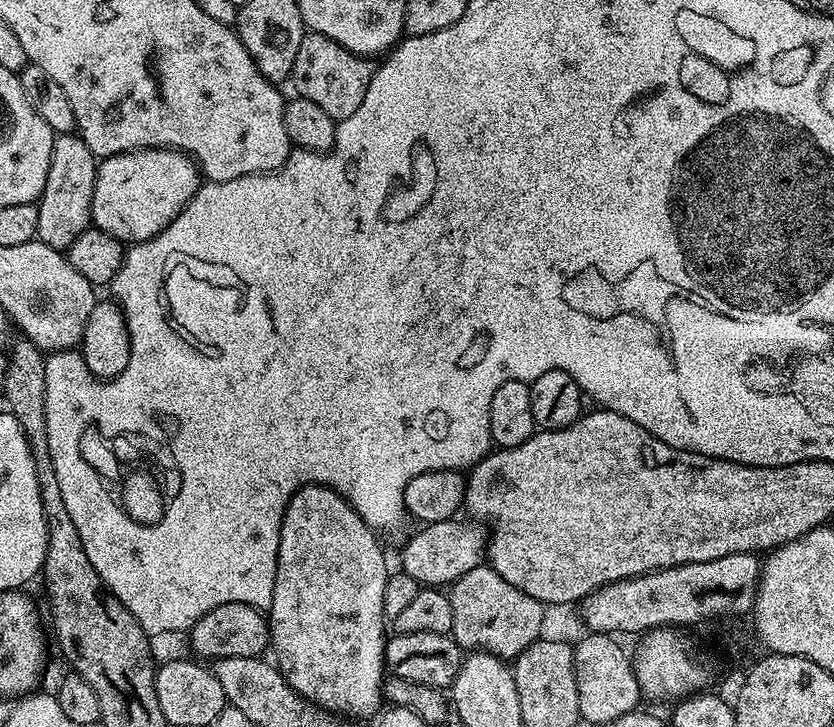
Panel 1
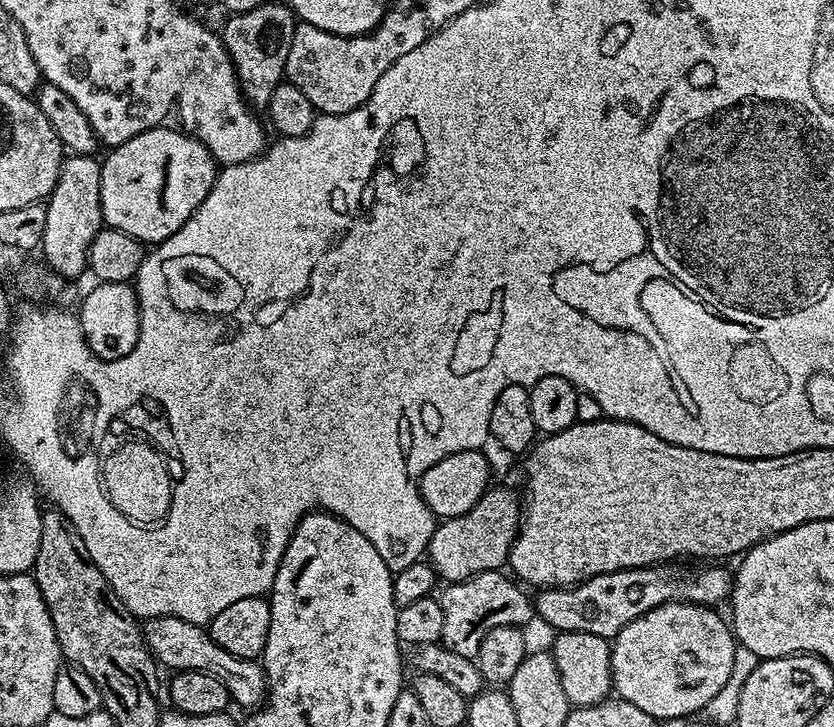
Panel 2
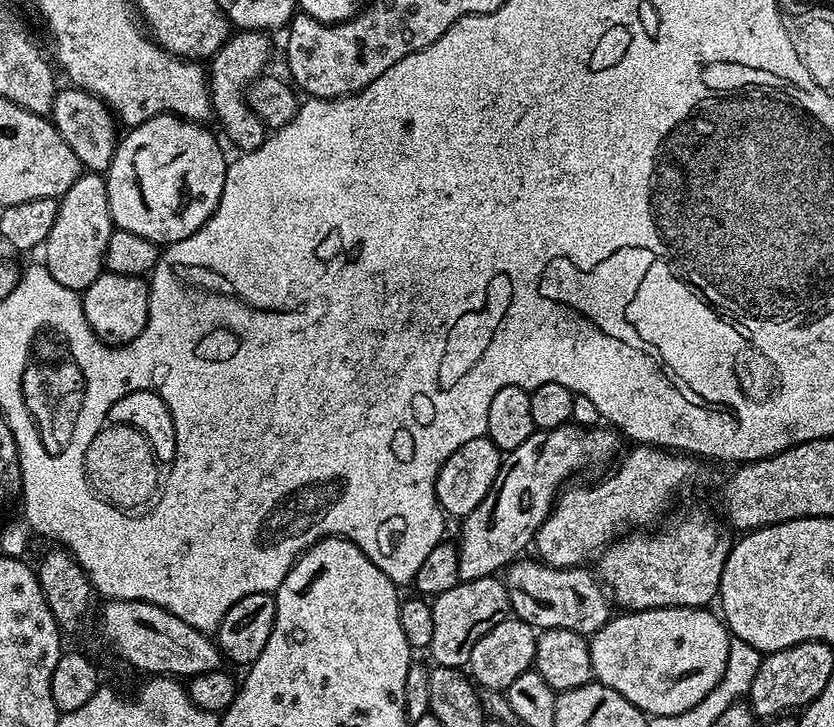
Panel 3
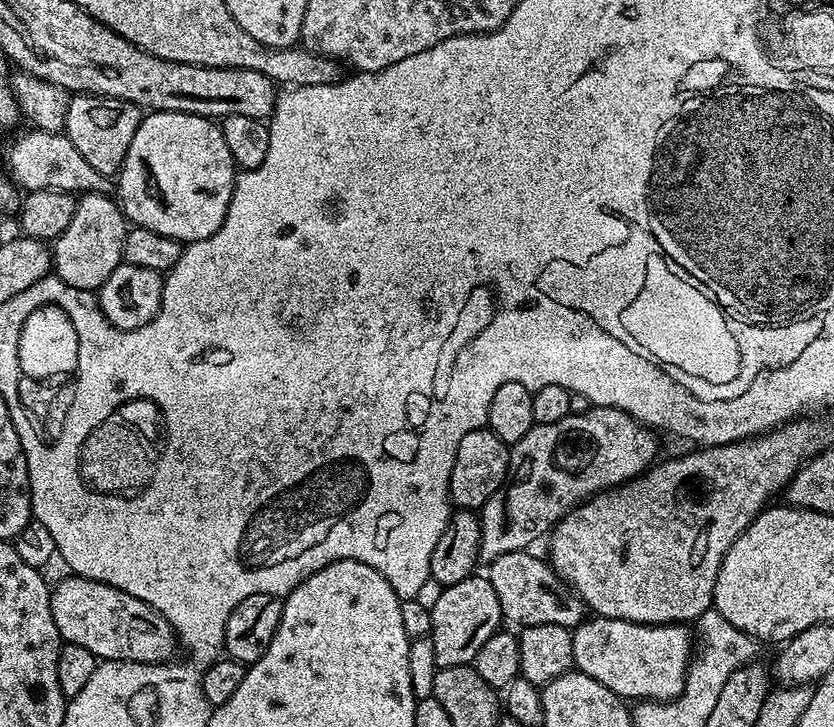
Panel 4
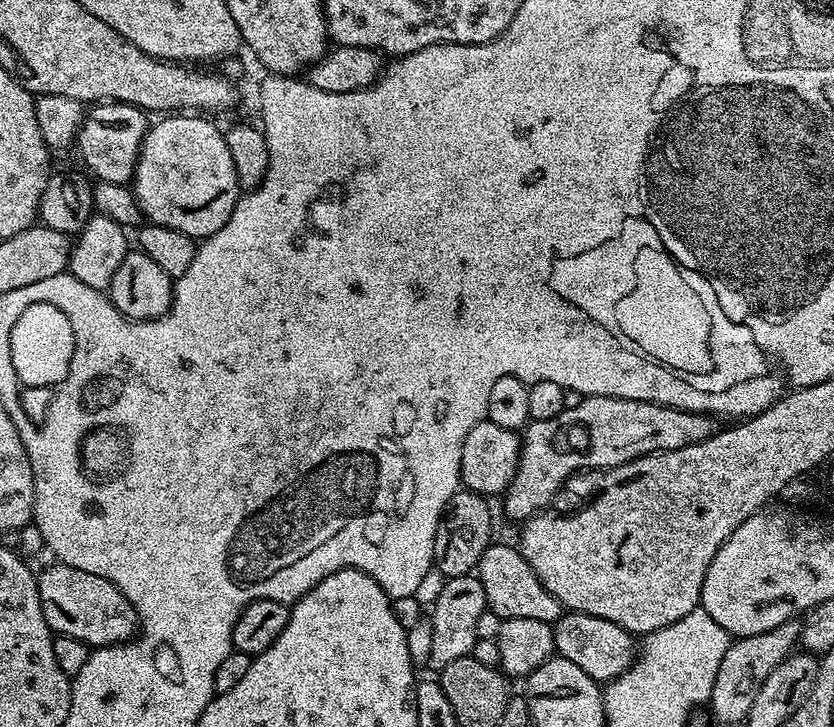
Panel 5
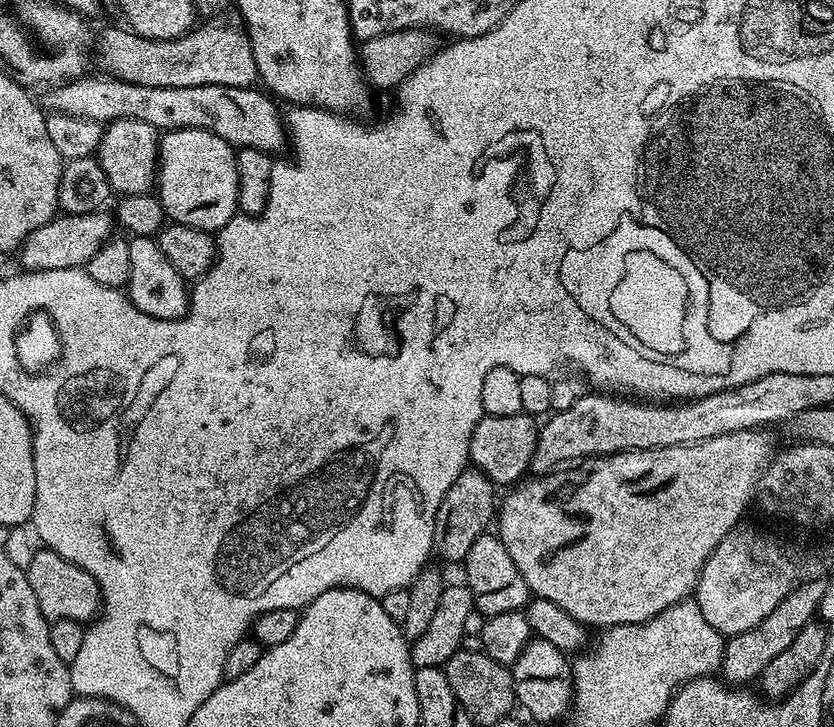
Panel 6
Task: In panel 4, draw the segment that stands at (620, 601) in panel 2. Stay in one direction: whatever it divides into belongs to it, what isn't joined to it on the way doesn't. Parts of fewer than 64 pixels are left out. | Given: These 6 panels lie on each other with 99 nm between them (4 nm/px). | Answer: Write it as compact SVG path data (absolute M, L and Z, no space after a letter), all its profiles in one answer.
M531 551L502 554L502 558L494 558L487 565L486 577L490 586L494 586L494 594L498 594L500 615L520 628L530 626L562 626L572 630L586 616L586 605L577 592L552 569L547 559L539 560L531 556Z

